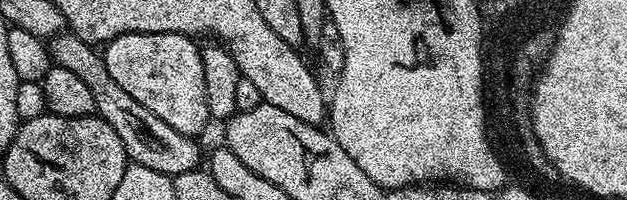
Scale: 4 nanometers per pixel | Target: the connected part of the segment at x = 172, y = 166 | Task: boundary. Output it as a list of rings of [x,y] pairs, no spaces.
[[[64,31],[50,38],[49,48],[54,64],[65,67],[65,71],[73,71],[73,75],[77,75],[77,79],[89,87],[89,92],[93,94],[95,113],[102,121],[109,123],[113,131],[117,131],[117,139],[121,139],[128,158],[134,164],[161,171],[161,175],[172,179],[185,171],[200,168],[200,142],[189,135],[181,135],[181,131],[176,131],[169,127],[169,123],[157,119],[153,111],[141,107],[141,103],[137,103],[137,99],[133,99],[129,91],[121,88],[113,80],[113,75],[109,75],[109,67],[105,67],[102,52],[96,46],[81,40],[76,33]]]

